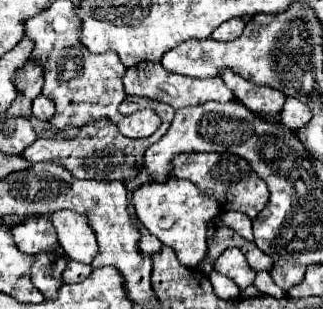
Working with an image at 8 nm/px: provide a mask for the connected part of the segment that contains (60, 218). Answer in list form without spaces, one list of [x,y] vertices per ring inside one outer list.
[[[59,210],[51,214],[51,222],[59,234],[59,244],[65,254],[75,262],[91,264],[97,254],[97,240],[87,216],[71,210]]]

